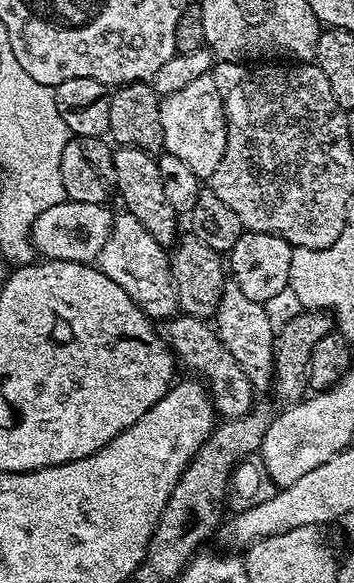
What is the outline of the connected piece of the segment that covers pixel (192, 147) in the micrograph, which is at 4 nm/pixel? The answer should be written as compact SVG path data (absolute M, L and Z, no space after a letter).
M208 73L197 77L197 81L185 85L185 89L172 95L162 96L159 108L163 130L163 151L185 161L185 165L193 169L193 173L200 181L210 180L217 165L221 165L227 140L227 118L214 74Z

